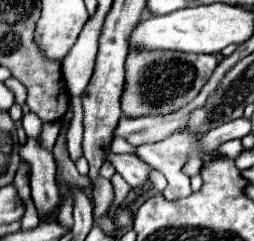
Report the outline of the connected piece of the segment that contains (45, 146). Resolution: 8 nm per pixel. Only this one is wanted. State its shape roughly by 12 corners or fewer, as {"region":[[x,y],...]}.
{"region":[[45,123],[39,141],[27,139],[31,197],[41,221],[55,215],[61,189],[51,153],[59,123]]}

